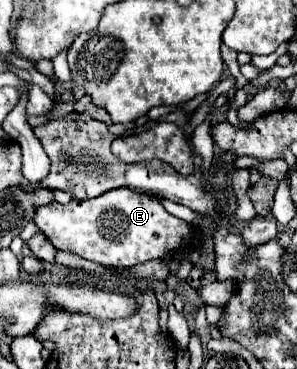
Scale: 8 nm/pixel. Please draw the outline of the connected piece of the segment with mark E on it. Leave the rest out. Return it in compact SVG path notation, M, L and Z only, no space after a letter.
M128 189L108 191L94 199L72 199L68 205L56 201L36 209L34 223L48 237L48 241L62 251L72 251L84 259L96 261L106 267L130 269L150 259L160 259L164 253L182 247L184 253L198 249L202 259L198 265L206 271L214 267L214 243L202 231L194 233L194 227L170 213L152 195L130 193Z

